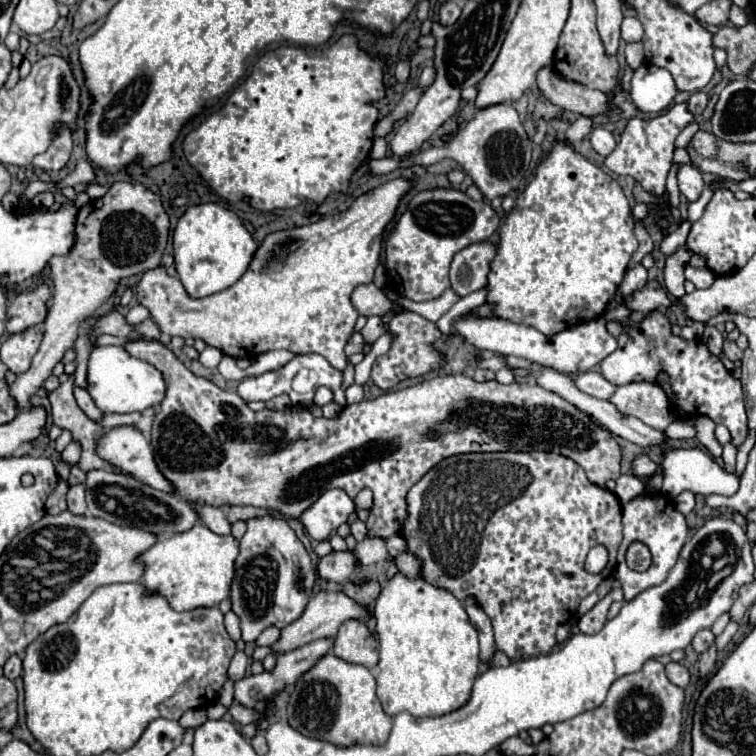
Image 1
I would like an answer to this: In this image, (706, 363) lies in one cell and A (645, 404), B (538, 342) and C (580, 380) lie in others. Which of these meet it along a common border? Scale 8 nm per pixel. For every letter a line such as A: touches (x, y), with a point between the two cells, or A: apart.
A: touches (637, 381)
B: touches (609, 354)
C: touches (608, 381)

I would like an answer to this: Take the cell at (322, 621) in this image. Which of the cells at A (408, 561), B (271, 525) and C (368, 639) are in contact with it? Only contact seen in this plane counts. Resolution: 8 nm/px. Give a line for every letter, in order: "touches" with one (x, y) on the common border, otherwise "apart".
A: apart
B: touches (300, 615)
C: touches (348, 619)

